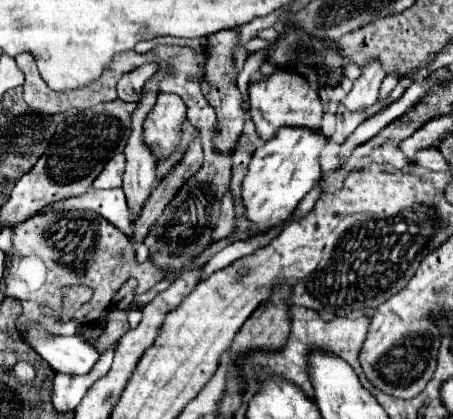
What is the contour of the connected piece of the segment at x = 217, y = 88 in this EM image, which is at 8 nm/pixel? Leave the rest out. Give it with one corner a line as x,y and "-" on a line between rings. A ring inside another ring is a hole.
222,31
222,33
214,33
214,37
208,37
210,85
206,85
206,99
216,111
218,137
214,139
214,149
220,153
234,151
236,139
242,133
244,115
246,115
246,111
242,109
242,101
238,97
238,87
236,87
236,69
234,69
234,59
232,59
236,45
238,45
238,31

